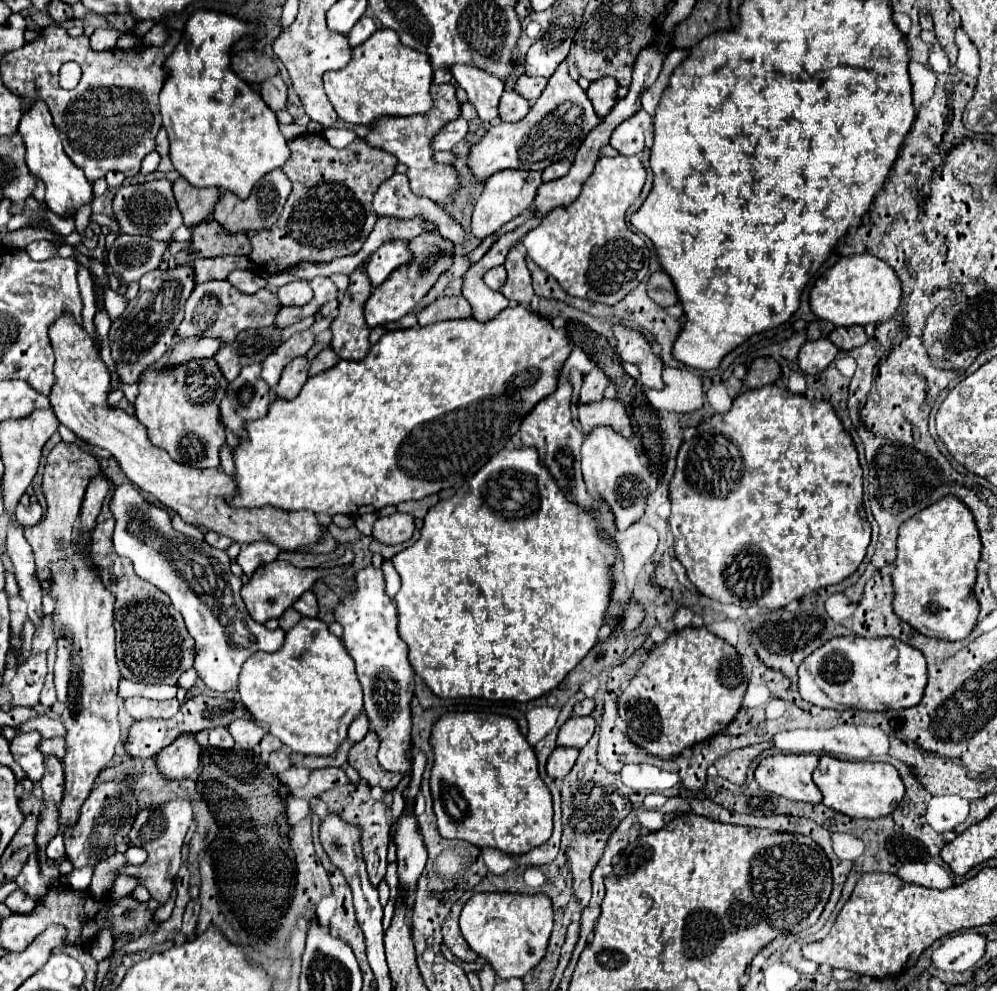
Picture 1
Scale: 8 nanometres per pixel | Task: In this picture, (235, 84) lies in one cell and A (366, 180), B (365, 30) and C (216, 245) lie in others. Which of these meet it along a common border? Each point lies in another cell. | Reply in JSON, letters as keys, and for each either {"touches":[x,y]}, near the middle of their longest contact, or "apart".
{"A":{"touches":[289,153]},"B":"apart","C":"apart"}

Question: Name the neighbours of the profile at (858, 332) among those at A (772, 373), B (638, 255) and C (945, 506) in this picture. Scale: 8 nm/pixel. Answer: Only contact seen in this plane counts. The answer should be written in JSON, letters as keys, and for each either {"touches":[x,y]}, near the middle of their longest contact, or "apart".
{"A":"apart","B":"apart","C":"apart"}

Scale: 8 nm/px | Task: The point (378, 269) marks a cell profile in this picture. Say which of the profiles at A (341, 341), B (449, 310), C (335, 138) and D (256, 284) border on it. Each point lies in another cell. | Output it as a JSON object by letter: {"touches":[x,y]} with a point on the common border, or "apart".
{"A":{"touches":[367,276]},"B":"apart","C":"apart","D":"apart"}

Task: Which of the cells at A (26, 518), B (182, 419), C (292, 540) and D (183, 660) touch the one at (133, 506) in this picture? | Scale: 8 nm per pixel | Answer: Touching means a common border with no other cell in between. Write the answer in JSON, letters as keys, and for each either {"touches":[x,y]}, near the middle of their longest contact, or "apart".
{"A":"apart","B":"apart","C":{"touches":[133,485]},"D":{"touches":[157,588]}}

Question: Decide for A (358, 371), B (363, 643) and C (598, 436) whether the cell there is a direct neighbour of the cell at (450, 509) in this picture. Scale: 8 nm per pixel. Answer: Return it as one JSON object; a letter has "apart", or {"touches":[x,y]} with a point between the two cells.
{"A":{"touches":[481,467]},"B":{"touches":[402,638]},"C":{"touches":[610,509]}}

